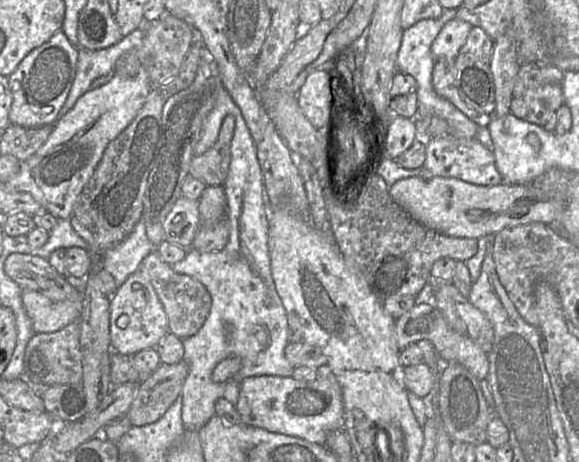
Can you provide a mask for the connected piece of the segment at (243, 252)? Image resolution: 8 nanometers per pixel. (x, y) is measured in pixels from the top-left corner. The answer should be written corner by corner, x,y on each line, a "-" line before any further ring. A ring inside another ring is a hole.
220,87
214,106
202,124
193,153
194,156
202,155
215,144
227,115
235,118
230,164
223,183
227,199
228,242
220,251
203,253
189,248
183,260
170,265
174,272
188,275
202,283
211,296
210,311
202,327
193,336
182,339
182,361
188,366
188,375
181,390
181,419
185,431
199,431
215,415
215,403
224,397
225,382
214,382
212,372
222,360
236,356
241,358
241,368
229,379
237,382
253,376
291,377
294,370
284,353
289,344
289,326
271,272
269,211
256,147
239,107
224,87
-
255,324
267,328
266,346
258,343
251,333

